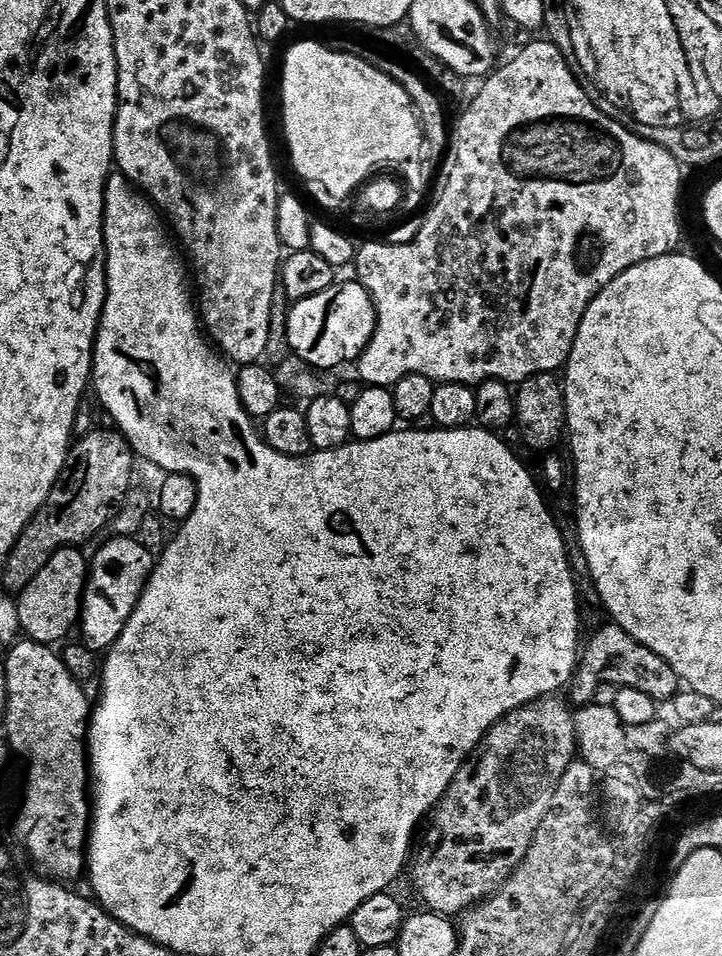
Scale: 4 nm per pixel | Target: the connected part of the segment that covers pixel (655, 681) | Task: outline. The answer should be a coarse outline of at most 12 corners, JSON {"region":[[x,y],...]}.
{"region":[[613,624],[583,645],[574,673],[594,684],[671,699],[672,666]]}

